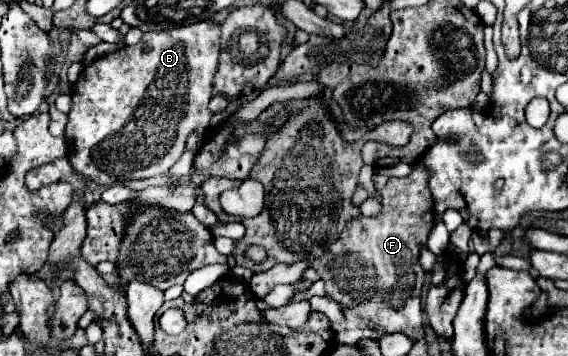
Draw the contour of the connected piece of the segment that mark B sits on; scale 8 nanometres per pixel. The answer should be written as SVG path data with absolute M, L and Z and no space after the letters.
M201 21L201 23L193 23L193 25L185 25L185 27L177 27L171 31L149 31L143 33L143 39L133 45L133 47L125 47L121 53L113 53L113 55L103 55L99 59L95 59L89 67L83 67L77 83L73 85L73 107L69 113L69 121L65 127L65 143L67 143L67 157L71 161L71 165L75 167L75 171L91 177L95 183L101 185L111 185L113 181L129 181L129 179L147 179L147 177L157 177L157 175L167 175L169 169L177 163L177 159L183 155L185 151L185 141L189 137L189 133L193 133L199 125L207 127L213 113L209 111L209 99L213 97L213 77L217 73L217 63L219 63L219 49L221 49L221 25L219 23L211 23L211 21Z

